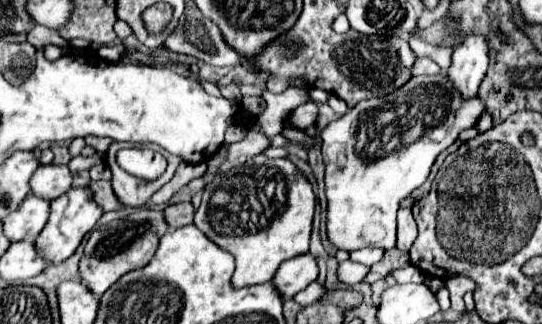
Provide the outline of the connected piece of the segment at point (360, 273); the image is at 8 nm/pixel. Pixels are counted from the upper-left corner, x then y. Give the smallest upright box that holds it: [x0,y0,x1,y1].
[337,260,369,286]

